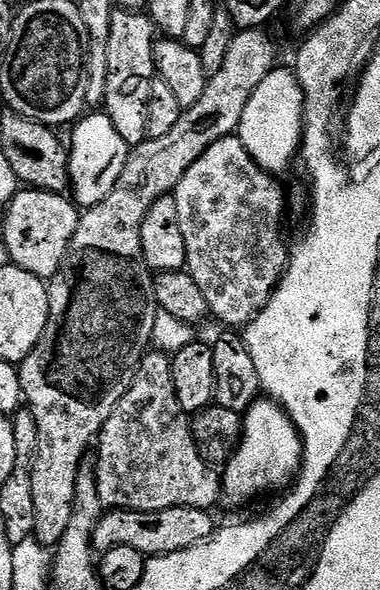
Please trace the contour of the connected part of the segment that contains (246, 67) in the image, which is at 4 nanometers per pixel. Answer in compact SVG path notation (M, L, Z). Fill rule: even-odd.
M263 28L258 29L242 29L237 32L236 37L230 43L229 49L226 51L226 60L222 62L222 68L217 73L211 74L208 79L208 86L202 91L198 103L194 103L194 107L185 109L184 113L178 119L177 125L170 130L170 135L161 135L159 139L148 137L141 145L135 146L129 152L126 159L126 167L122 167L122 175L118 175L118 183L114 183L114 191L110 191L110 195L106 195L106 199L102 199L102 203L91 206L81 216L78 223L78 231L74 235L74 239L68 248L66 259L62 263L62 267L58 267L58 271L52 277L52 280L47 282L48 298L50 299L50 315L46 323L46 331L42 331L42 339L38 339L38 343L34 347L34 351L30 351L30 355L26 360L20 362L18 368L20 371L20 386L24 392L23 400L26 402L27 408L34 415L34 423L38 423L38 443L36 444L36 454L32 457L32 497L34 504L34 534L36 541L45 547L55 547L59 545L63 535L66 533L67 524L71 520L71 512L74 509L74 483L78 483L78 471L80 470L81 461L85 460L84 453L93 448L94 442L100 436L100 428L106 423L106 419L110 419L110 411L114 411L114 407L118 407L118 403L122 399L122 395L126 395L126 391L130 387L130 383L136 374L136 368L139 367L140 361L144 358L145 353L149 352L152 344L152 336L154 335L154 315L158 308L156 304L156 296L154 295L154 274L149 269L148 264L144 261L144 252L142 251L142 219L146 219L146 211L150 211L150 207L158 199L169 196L177 187L182 179L182 175L186 175L186 171L198 160L198 155L202 155L202 151L206 151L206 147L210 147L218 139L223 137L231 137L239 130L240 120L242 119L242 111L246 111L246 103L250 103L250 95L254 95L258 91L258 83L262 83L262 79L266 79L266 75L270 75L273 69L277 68L278 61L276 61L276 45L272 42L272 37Z

